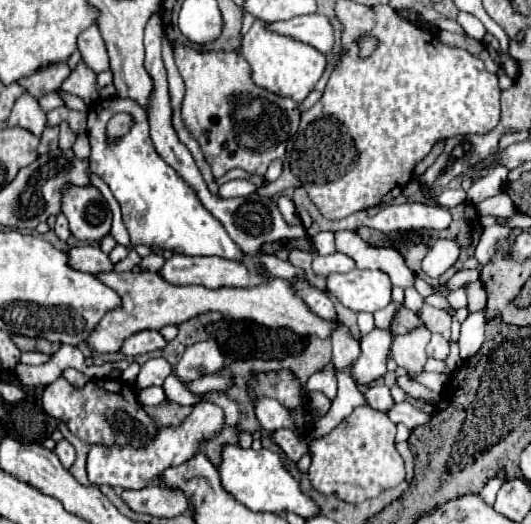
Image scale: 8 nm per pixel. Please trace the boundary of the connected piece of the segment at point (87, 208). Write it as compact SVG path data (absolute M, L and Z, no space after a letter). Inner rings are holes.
M68 185L62 197L62 213L70 223L72 235L80 241L96 241L110 233L112 211L94 185Z

